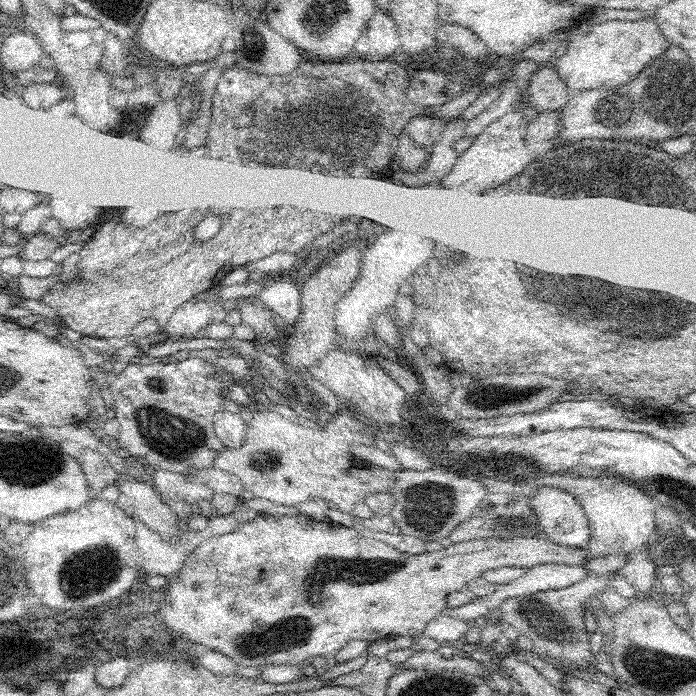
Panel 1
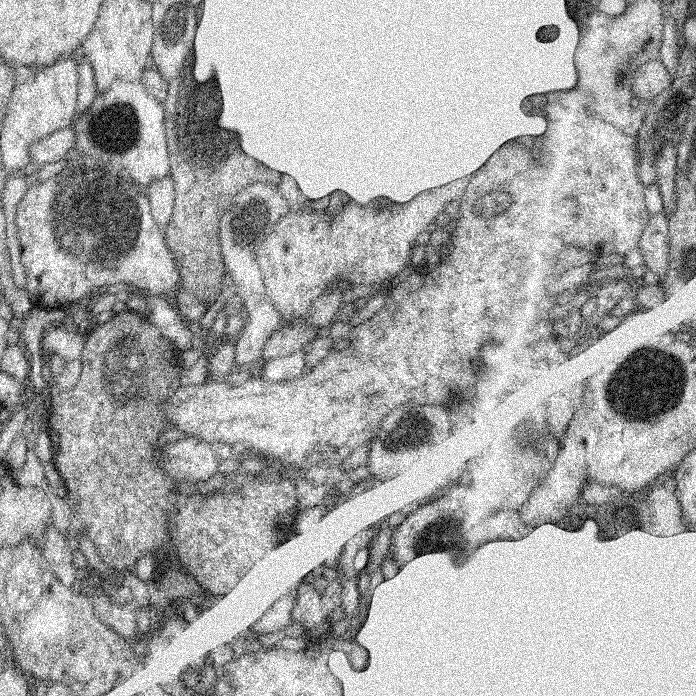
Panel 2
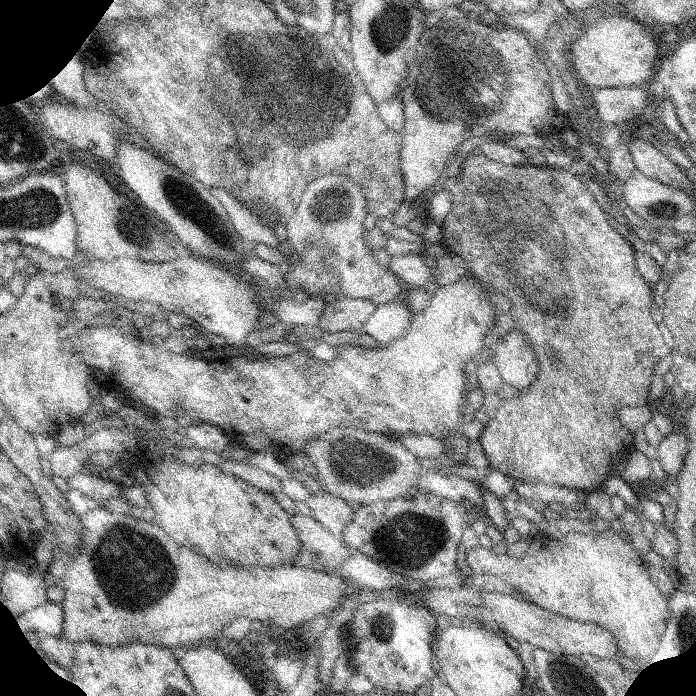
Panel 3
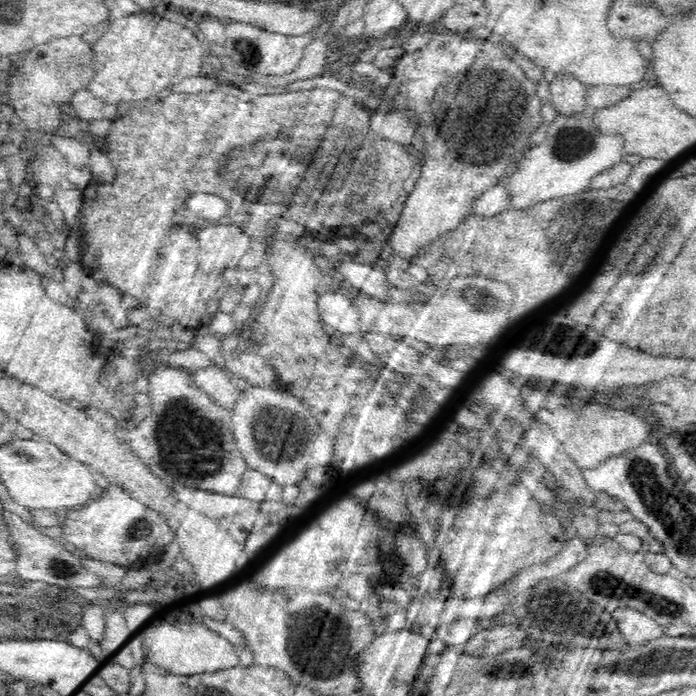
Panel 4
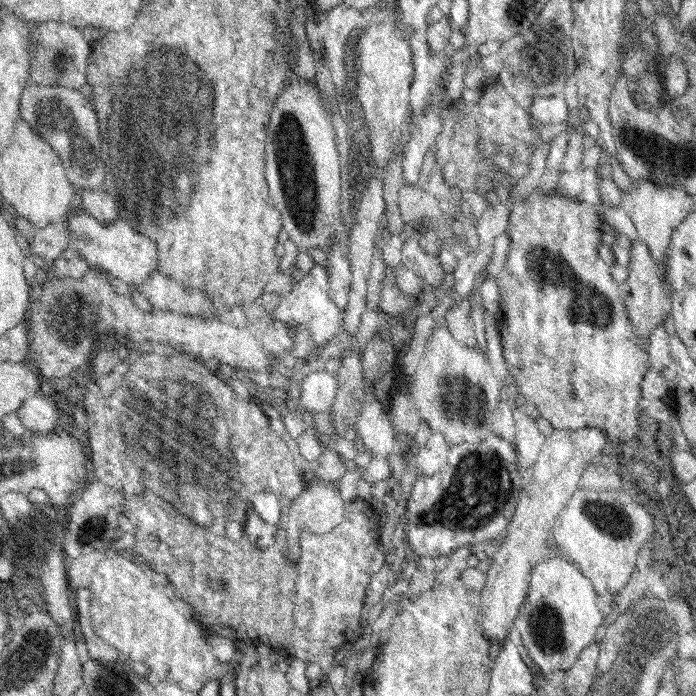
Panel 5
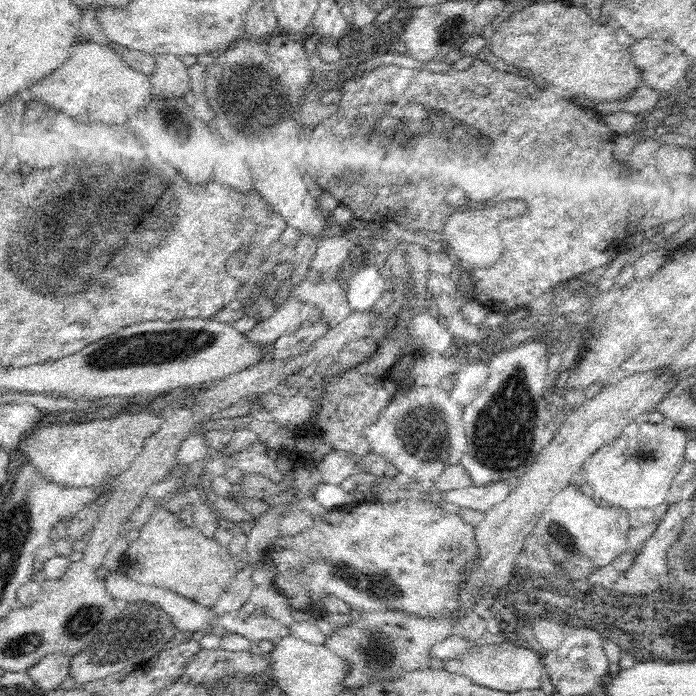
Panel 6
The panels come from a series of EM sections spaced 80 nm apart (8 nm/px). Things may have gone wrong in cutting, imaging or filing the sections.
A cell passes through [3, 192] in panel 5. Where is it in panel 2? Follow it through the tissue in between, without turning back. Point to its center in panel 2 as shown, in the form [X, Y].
[122, 41]

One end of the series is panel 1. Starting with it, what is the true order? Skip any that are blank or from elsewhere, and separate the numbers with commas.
1, 5, 6, 4, 3, 2

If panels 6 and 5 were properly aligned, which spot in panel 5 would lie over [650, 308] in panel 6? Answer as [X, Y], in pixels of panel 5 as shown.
[411, 657]

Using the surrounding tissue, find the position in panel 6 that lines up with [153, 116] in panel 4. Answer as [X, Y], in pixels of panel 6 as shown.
[558, 102]

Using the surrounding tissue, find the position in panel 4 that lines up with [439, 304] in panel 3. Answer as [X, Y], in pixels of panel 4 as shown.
[311, 264]

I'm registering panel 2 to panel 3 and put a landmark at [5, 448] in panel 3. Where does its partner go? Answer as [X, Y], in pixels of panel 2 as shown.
[671, 238]

